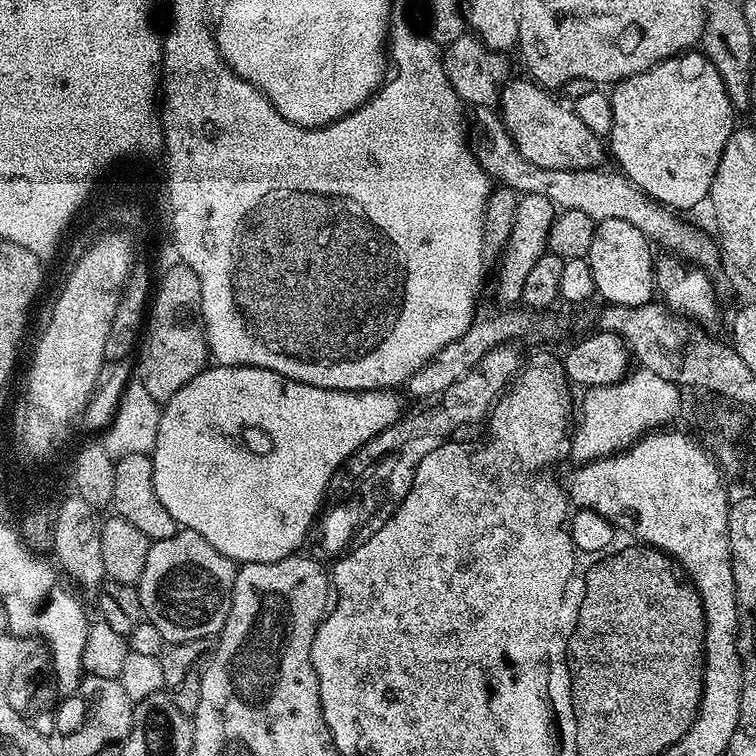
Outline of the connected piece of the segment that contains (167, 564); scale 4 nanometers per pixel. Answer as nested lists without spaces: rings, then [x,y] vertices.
[[[178,530],[170,538],[153,540],[150,554],[146,554],[146,570],[142,570],[138,585],[140,611],[151,624],[158,626],[158,634],[162,634],[169,645],[215,637],[224,628],[228,617],[236,570],[234,561],[214,550],[214,546],[210,546],[210,542],[197,532]]]

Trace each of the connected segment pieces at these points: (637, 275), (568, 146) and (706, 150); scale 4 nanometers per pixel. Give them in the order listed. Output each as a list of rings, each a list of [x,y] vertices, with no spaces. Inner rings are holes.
[[[622,218],[599,221],[586,257],[590,274],[594,274],[599,299],[604,299],[602,301],[609,305],[636,307],[651,301],[654,296],[654,255],[651,247],[653,245],[638,226]]]
[[[513,77],[505,83],[500,94],[498,110],[500,119],[523,157],[535,165],[542,166],[543,169],[580,171],[584,168],[599,167],[604,152],[606,156],[601,137],[583,125],[575,109],[566,108],[554,100],[551,97],[553,95],[535,81],[522,78]]]
[[[689,50],[671,56],[645,72],[620,81],[611,89],[614,106],[614,126],[610,137],[610,152],[616,155],[619,171],[637,188],[658,204],[673,210],[692,208],[709,199],[714,174],[722,158],[722,150],[732,136],[734,109],[718,70],[700,50]]]

